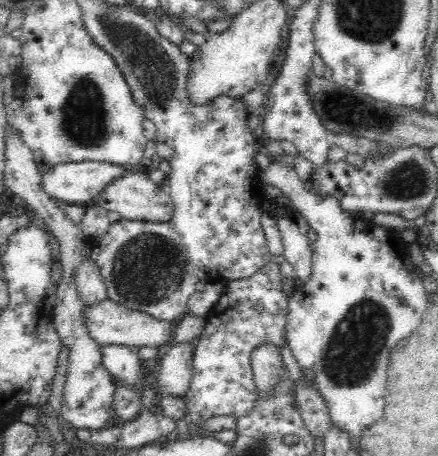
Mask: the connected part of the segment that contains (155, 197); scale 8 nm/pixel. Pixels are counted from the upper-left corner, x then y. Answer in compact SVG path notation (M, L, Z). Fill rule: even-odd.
M148 165L136 167L124 177L107 185L94 201L100 207L118 212L123 219L130 221L168 222L173 215L174 203L166 188L160 188L149 178Z

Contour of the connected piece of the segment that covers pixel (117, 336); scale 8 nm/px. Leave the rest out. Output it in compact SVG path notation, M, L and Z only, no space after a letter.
M108 297L101 303L84 306L83 313L87 331L99 345L130 345L158 349L159 346L172 342L175 336L175 323L156 320L149 314L126 308Z

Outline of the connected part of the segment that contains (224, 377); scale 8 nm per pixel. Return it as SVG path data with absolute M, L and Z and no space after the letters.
M273 259L254 276L224 283L223 293L206 315L204 328L196 338L192 380L188 393L182 398L188 409L187 420L194 431L202 430L202 424L212 416L240 418L252 412L258 395L250 354L266 342L278 349L287 342L285 328L289 298L282 289L284 278L280 264Z

